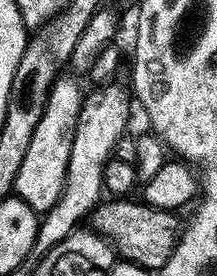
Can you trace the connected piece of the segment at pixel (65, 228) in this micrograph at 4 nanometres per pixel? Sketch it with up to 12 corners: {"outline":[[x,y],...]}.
{"outline":[[131,92],[84,97],[61,201],[44,213],[42,258],[102,203],[105,167],[130,131]]}

